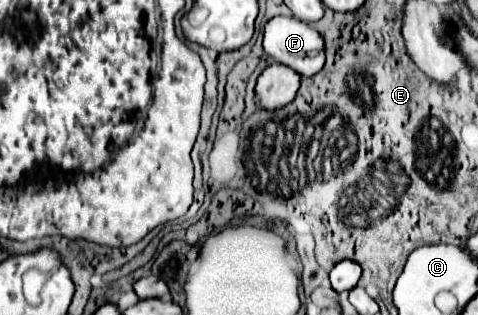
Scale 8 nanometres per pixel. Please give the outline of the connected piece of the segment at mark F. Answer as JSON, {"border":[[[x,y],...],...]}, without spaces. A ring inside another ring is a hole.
{"border":[[[273,17],[265,25],[265,35],[263,35],[263,51],[273,57],[277,63],[283,63],[291,69],[295,69],[303,77],[315,75],[323,63],[325,63],[325,53],[323,53],[323,37],[305,21],[299,21],[295,17]]]}

